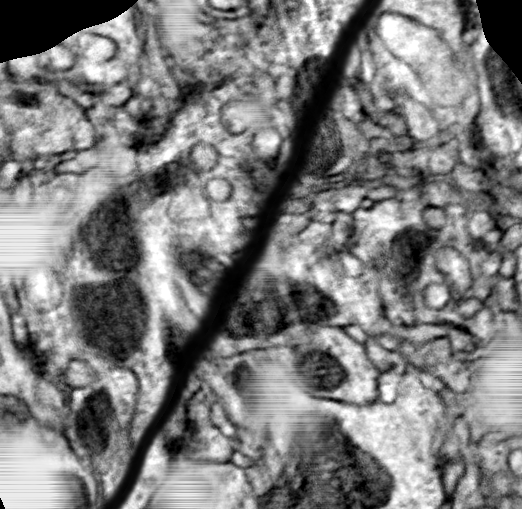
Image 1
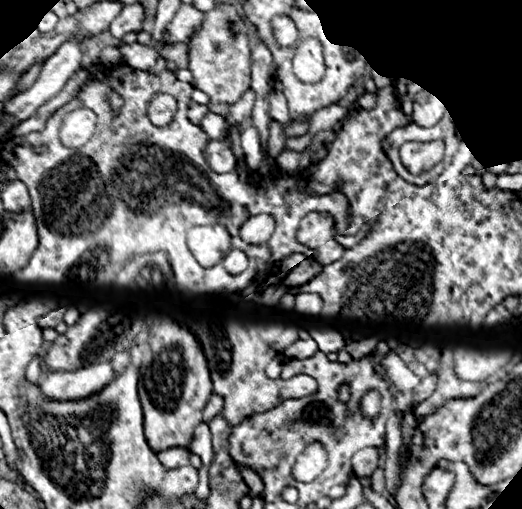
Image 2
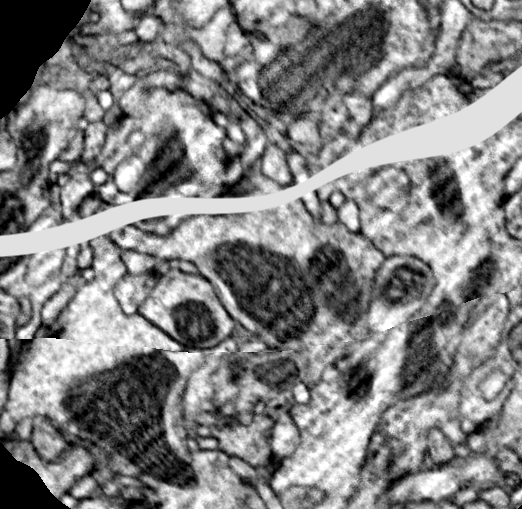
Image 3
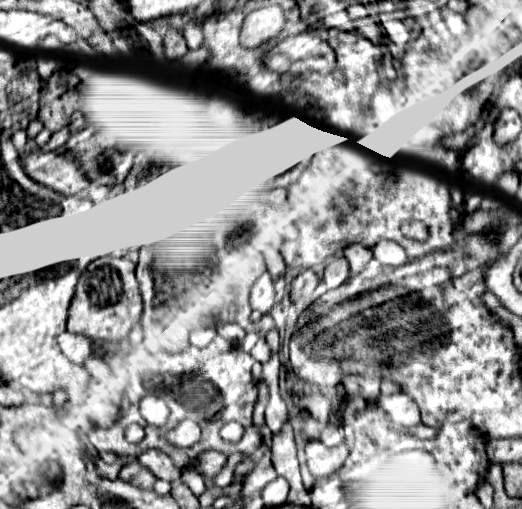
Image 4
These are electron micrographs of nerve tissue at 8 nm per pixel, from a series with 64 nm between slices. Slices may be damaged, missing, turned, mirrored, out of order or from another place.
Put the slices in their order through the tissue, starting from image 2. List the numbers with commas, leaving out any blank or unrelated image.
2, 1, 4, 3

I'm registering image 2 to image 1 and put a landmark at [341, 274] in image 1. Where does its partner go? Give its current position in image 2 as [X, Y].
[258, 365]

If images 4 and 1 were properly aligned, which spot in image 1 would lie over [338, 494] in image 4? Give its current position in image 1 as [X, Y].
[453, 99]

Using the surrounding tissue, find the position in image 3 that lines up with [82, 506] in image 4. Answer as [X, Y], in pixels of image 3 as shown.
[11, 163]

